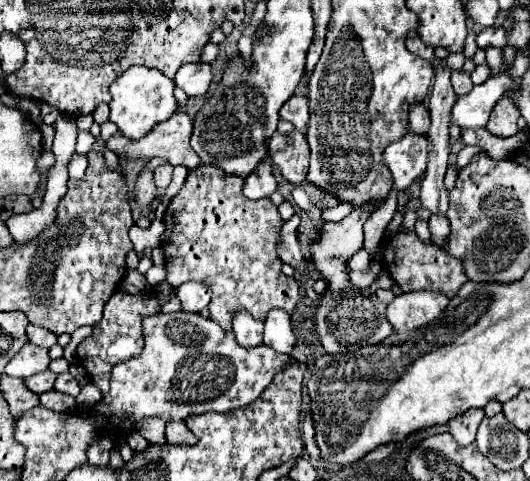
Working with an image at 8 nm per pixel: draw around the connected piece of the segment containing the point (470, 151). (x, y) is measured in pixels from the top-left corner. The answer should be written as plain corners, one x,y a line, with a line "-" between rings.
464,146
464,148
458,153
456,166
458,170
461,171
471,159
478,153
483,152
483,150
477,146

